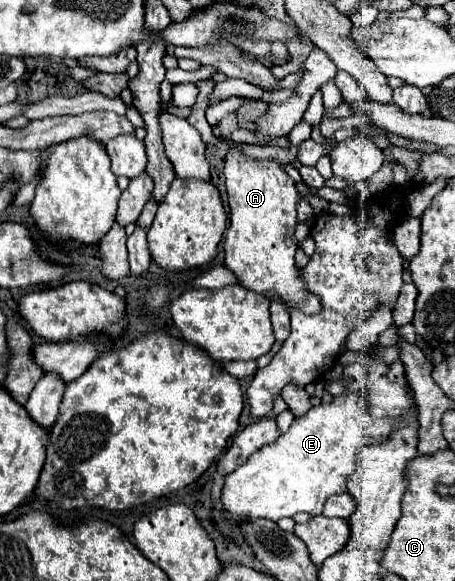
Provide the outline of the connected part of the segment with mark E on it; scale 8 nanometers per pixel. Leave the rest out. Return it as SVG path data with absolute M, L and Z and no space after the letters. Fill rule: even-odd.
M344 393L334 397L328 405L312 407L304 417L296 419L286 435L280 435L274 443L258 449L244 465L224 479L222 487L222 509L236 523L250 523L256 519L278 521L296 513L320 515L328 497L346 493L346 481L354 473L354 457L362 445L386 441L390 433L390 421L370 419L366 405L362 405L362 393Z

